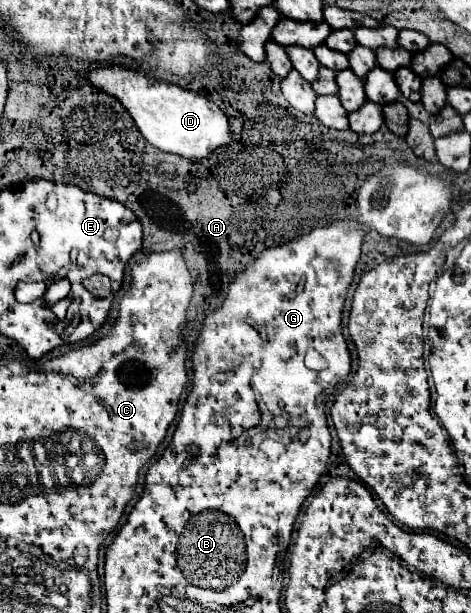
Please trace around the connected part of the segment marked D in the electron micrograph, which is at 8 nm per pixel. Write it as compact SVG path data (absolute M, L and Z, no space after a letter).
M124 66L92 68L86 72L86 80L98 90L104 90L106 94L112 94L116 100L120 100L128 114L134 118L142 136L164 152L200 160L210 156L214 148L226 146L230 142L232 132L226 114L214 102L192 90L184 90L164 80L148 78L146 74Z

